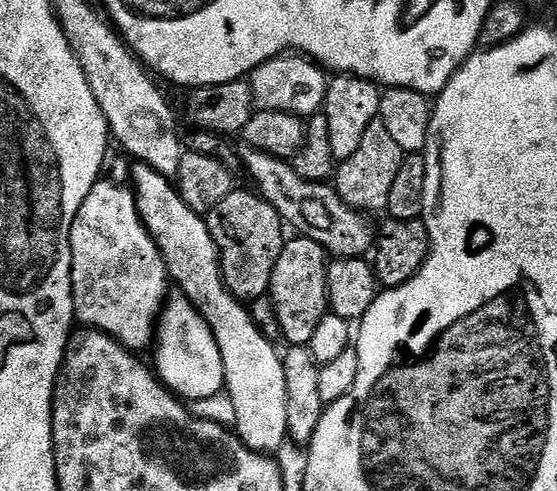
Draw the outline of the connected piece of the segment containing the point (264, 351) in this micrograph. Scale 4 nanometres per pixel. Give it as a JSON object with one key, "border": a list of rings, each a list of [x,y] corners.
{"border":[[[138,163],[133,166],[132,188],[138,199],[142,223],[166,260],[166,272],[171,282],[179,285],[181,294],[198,308],[221,347],[226,367],[226,389],[238,415],[238,436],[257,453],[277,454],[277,449],[287,444],[290,428],[286,372],[282,366],[283,358],[274,350],[277,349],[275,342],[263,335],[251,310],[227,289],[222,278],[220,254],[206,225],[206,217],[184,203],[171,178],[151,166]]]}

